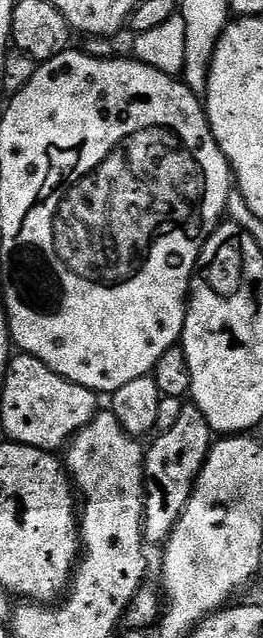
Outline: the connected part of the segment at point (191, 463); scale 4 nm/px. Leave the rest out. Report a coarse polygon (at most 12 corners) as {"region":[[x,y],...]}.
{"region":[[196,406],[144,456],[144,537],[182,517],[214,433]]}

